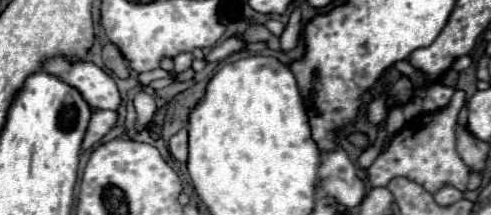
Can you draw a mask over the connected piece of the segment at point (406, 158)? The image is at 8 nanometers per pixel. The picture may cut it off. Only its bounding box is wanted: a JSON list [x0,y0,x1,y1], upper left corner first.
[368,91,470,193]

